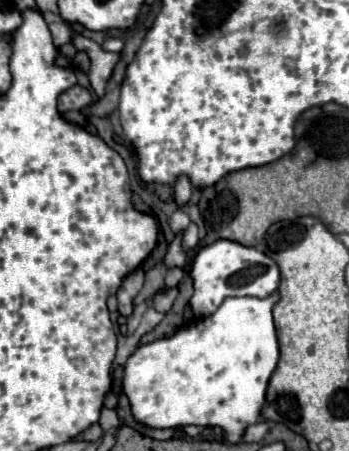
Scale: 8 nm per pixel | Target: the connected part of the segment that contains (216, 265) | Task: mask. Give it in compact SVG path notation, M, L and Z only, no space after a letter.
M219 239L213 245L203 247L193 259L187 273L191 275L195 287L195 293L191 297L191 311L197 319L213 315L227 297L233 295L267 297L279 287L279 267L273 259L269 259L255 247L245 247L227 239Z

